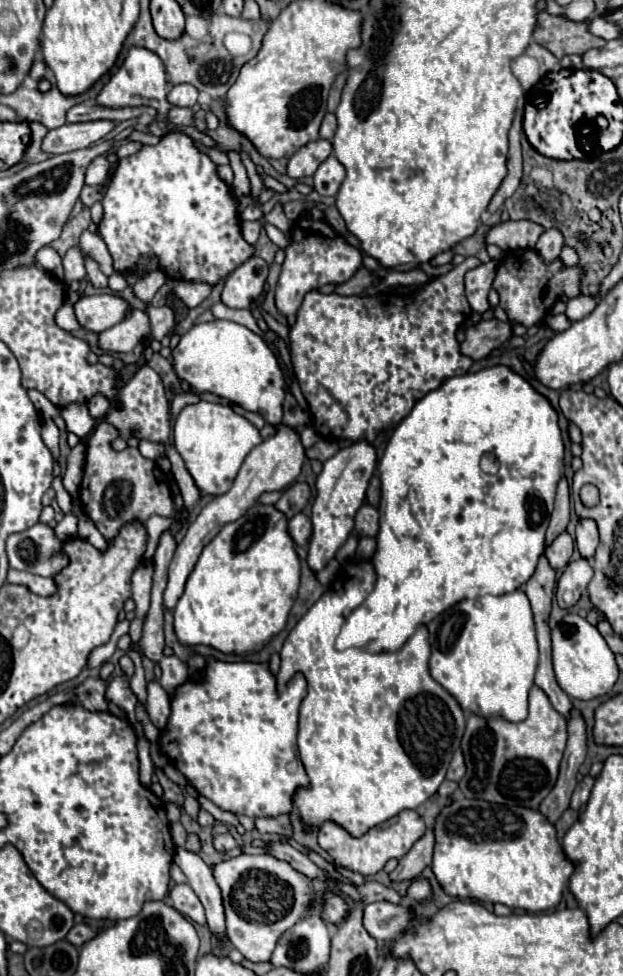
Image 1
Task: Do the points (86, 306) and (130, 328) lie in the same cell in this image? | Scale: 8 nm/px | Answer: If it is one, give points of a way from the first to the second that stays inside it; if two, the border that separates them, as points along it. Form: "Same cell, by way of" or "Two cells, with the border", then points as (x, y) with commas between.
Two cells, with the border (98, 334), (124, 321), (124, 319)

